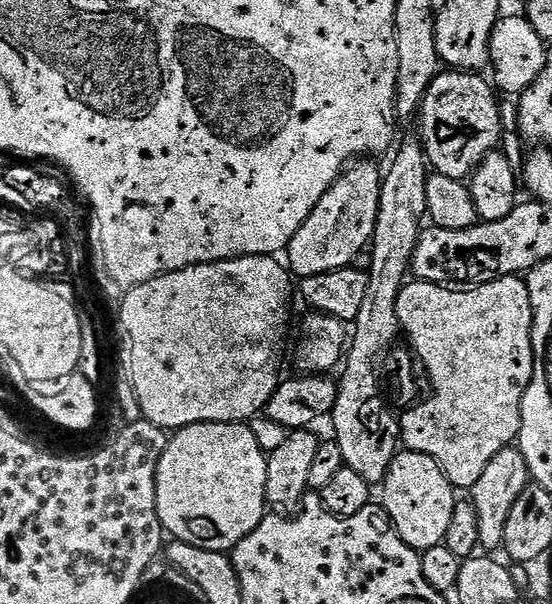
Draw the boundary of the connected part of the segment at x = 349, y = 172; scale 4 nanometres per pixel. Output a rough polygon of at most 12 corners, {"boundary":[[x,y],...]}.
{"boundary":[[351,164],[297,228],[302,273],[350,266],[371,244],[383,179]]}

